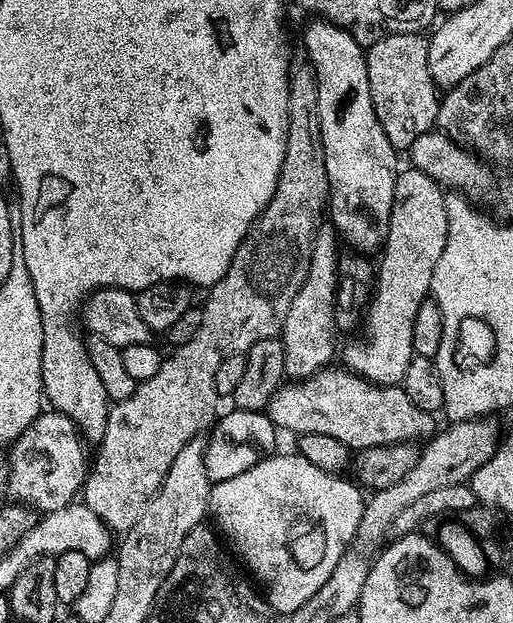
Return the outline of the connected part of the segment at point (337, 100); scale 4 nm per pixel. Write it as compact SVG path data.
M322 18L312 21L303 32L303 44L307 47L306 59L315 70L317 82L317 118L321 118L321 146L325 150L329 220L335 225L336 233L348 249L375 254L382 249L386 235L389 234L394 182L400 167L399 160L395 157L398 156L397 149L389 142L389 138L385 138L385 130L381 130L381 122L377 122L377 110L373 110L364 45L358 44L347 31L333 22Z

